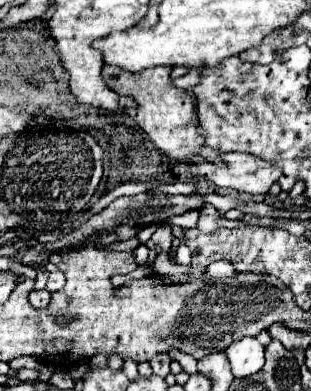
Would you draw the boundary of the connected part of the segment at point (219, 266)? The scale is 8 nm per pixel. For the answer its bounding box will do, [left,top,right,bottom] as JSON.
[204,260,236,282]

